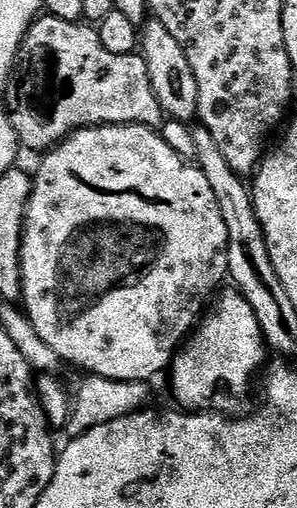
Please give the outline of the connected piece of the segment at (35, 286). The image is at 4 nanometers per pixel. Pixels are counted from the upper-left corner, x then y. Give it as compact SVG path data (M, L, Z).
M112 123L112 124L110 124L110 126L108 126L108 127L81 127L81 128L80 128L80 129L79 129L79 130L76 130L76 131L74 131L74 132L72 132L72 134L71 134L71 135L69 135L69 136L68 136L68 137L67 137L67 138L66 138L66 139L64 139L64 140L63 140L63 141L61 141L61 142L59 142L59 143L57 143L57 144L56 144L56 145L55 145L55 146L54 146L54 147L52 147L52 148L51 148L51 150L49 150L49 151L48 151L48 152L47 152L47 154L45 154L45 155L44 155L44 156L43 156L43 158L45 158L45 159L44 159L44 160L42 160L42 161L41 161L41 163L40 163L40 168L38 168L38 169L37 169L37 171L34 171L34 178L33 178L33 180L32 180L32 195L31 195L31 196L30 196L30 198L29 198L29 199L28 199L28 205L27 205L27 207L25 207L25 208L24 208L24 236L22 236L22 238L21 238L21 239L20 239L20 293L21 293L21 296L22 296L22 310L23 310L23 312L24 312L24 314L25 314L25 315L27 315L27 317L28 317L28 320L30 320L30 321L31 321L31 323L32 323L32 324L33 324L33 325L34 325L34 329L38 329L38 337L42 337L42 341L46 341L46 345L50 345L50 349L54 349L54 353L55 353L55 354L56 354L56 357L57 357L57 360L60 360L60 361L63 361L63 362L64 362L64 359L65 359L65 361L66 361L66 362L68 362L68 363L73 363L73 365L74 365L74 366L76 366L76 367L85 367L85 369L86 369L86 370L84 370L84 371L85 371L85 372L87 372L87 374L88 374L88 375L89 375L89 376L93 376L93 375L100 375L100 376L101 376L101 377L102 377L102 378L108 378L108 379L114 379L114 380L116 380L116 381L124 381L124 382L143 382L143 381L151 381L151 380L150 380L150 379L152 379L152 378L154 378L154 377L155 377L155 375L156 375L156 374L158 374L158 373L159 373L159 371L164 371L164 372L167 372L167 371L168 371L168 370L169 370L169 367L170 367L170 366L171 366L171 364L172 364L172 361L173 361L173 356L174 356L174 355L176 355L176 353L177 353L177 351L178 351L178 348L179 348L179 347L180 347L180 346L181 346L181 344L183 344L183 343L184 343L184 342L185 342L185 340L187 340L187 339L188 339L188 337L189 337L189 335L190 335L190 332L191 332L191 331L192 331L192 330L193 330L193 328L195 328L195 327L196 327L196 326L197 326L197 323L198 323L198 320L199 320L199 319L200 319L200 318L201 318L201 316L203 316L203 315L204 315L204 314L205 314L205 311L206 311L206 304L205 304L205 305L204 305L204 302L206 302L206 301L207 301L207 299L208 299L208 298L210 298L210 297L211 297L211 295L212 295L212 290L214 290L214 289L215 289L215 287L216 287L216 286L218 286L218 285L219 285L219 283L220 283L220 282L222 282L222 281L223 281L223 282L225 282L225 279L226 279L226 276L227 276L227 274L228 274L228 238L227 238L227 237L226 237L226 221L222 221L222 209L218 209L218 201L217 201L217 200L216 200L216 199L215 199L215 198L214 198L214 193L213 193L213 192L212 192L212 191L211 191L211 189L210 189L210 184L209 184L209 183L208 183L208 182L207 182L207 181L206 181L206 177L202 177L202 173L201 173L201 172L200 172L200 169L199 169L199 167L197 167L197 166L195 166L195 165L193 165L193 164L192 164L192 163L191 163L191 162L189 162L189 160L186 160L186 159L184 159L184 158L182 158L182 157L181 157L181 155L179 155L179 154L178 154L178 153L174 153L174 149L170 149L170 145L166 145L166 141L165 141L165 140L164 140L164 138L163 138L163 137L161 137L161 136L160 136L160 133L159 133L159 130L156 130L156 129L153 129L153 128L150 128L150 127L144 127L144 126L143 126L143 125L142 125L142 124L140 124L140 123Z

